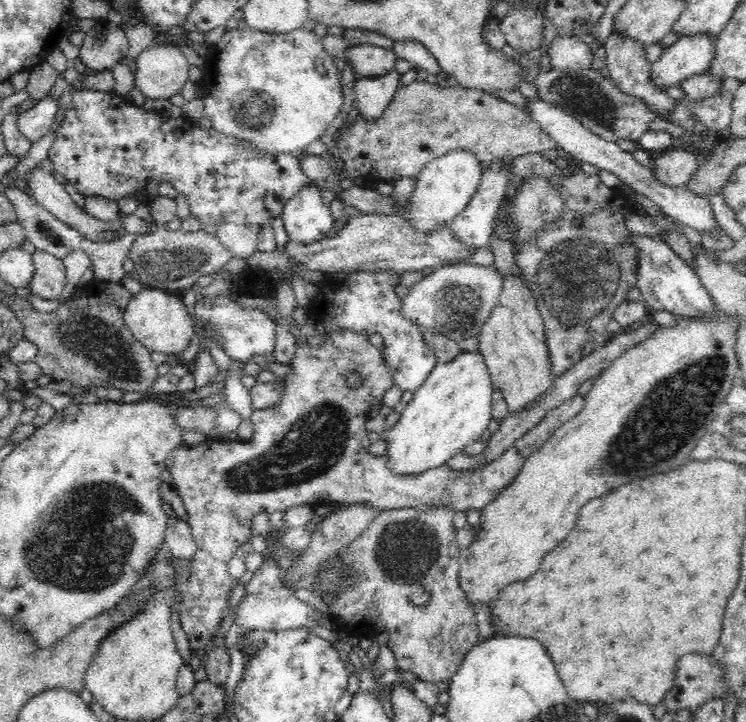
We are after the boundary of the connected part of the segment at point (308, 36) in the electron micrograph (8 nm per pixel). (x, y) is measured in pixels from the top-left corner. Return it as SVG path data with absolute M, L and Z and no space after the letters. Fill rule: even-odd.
M246 26L244 29L227 30L220 40L217 40L213 45L208 46L208 51L204 57L203 77L201 84L206 87L206 92L202 96L204 106L204 117L212 120L212 130L216 130L228 137L240 138L240 141L248 141L252 145L252 149L262 151L262 153L291 153L297 154L305 148L308 148L314 140L320 139L324 135L332 122L336 120L336 116L340 114L342 108L342 84L340 84L341 74L338 68L334 65L334 57L324 49L322 38L319 38L313 30L298 28L286 34L268 34L263 30L256 30Z

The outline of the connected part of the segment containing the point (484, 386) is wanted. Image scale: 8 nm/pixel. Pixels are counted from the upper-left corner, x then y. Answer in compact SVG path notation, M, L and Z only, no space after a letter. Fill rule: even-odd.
M461 352L448 363L438 363L432 373L416 392L412 402L406 404L398 422L388 428L387 442L388 469L396 475L420 475L431 469L445 466L448 460L461 454L468 444L474 444L487 436L488 424L492 420L492 394L494 385L489 376L483 356L478 352Z

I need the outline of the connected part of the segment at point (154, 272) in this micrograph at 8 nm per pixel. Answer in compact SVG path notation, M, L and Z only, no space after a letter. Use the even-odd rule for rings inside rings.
M160 228L136 238L127 257L133 260L133 277L140 286L170 292L191 288L202 276L212 275L214 270L228 264L234 253L215 234L206 232L205 229L187 232L182 229L171 231Z

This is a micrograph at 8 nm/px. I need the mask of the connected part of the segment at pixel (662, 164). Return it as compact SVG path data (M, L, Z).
M665 149L652 161L651 167L658 182L666 186L687 185L701 161L696 151Z

